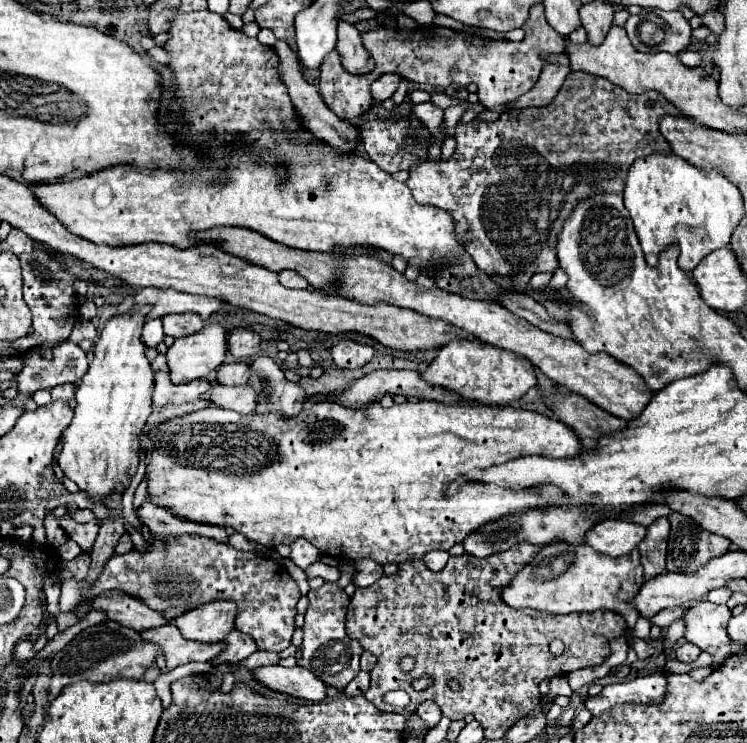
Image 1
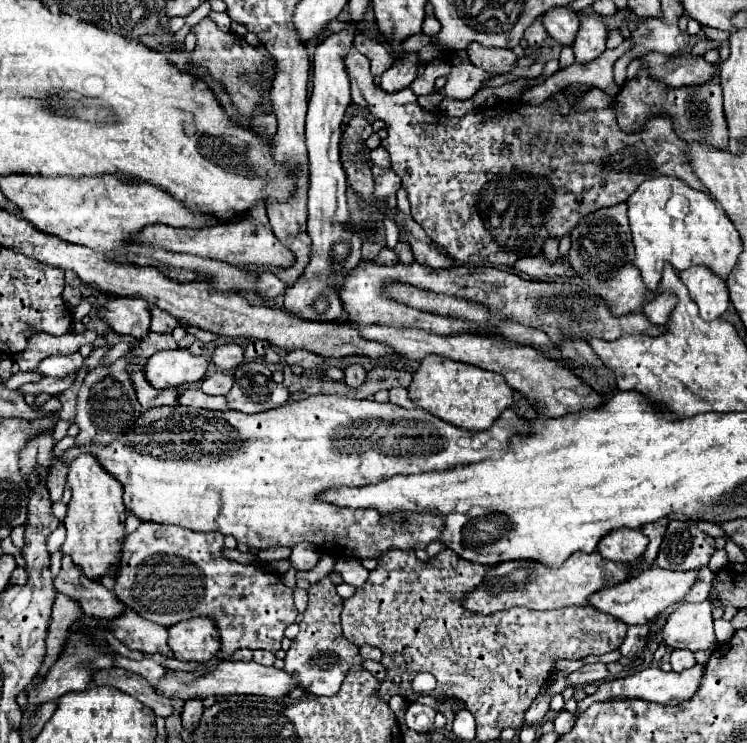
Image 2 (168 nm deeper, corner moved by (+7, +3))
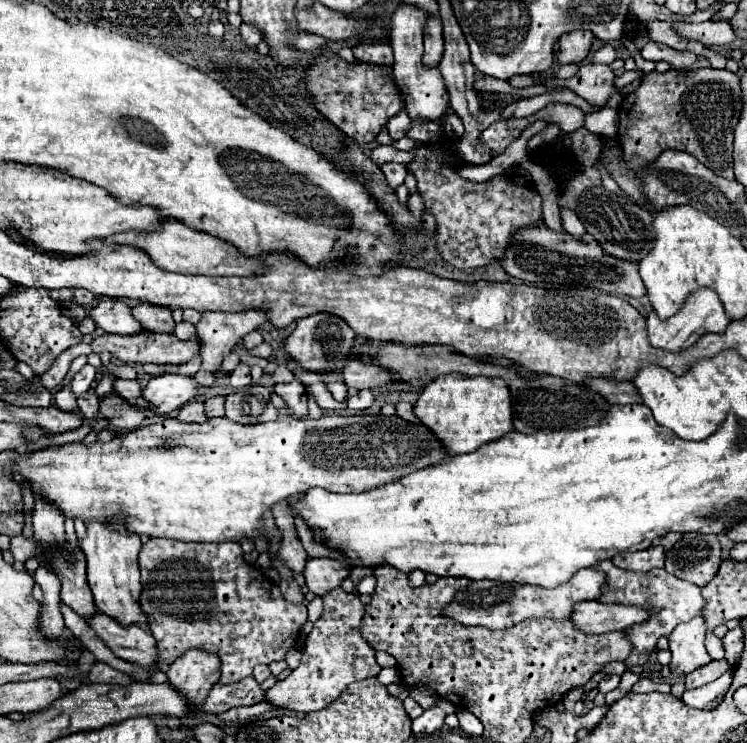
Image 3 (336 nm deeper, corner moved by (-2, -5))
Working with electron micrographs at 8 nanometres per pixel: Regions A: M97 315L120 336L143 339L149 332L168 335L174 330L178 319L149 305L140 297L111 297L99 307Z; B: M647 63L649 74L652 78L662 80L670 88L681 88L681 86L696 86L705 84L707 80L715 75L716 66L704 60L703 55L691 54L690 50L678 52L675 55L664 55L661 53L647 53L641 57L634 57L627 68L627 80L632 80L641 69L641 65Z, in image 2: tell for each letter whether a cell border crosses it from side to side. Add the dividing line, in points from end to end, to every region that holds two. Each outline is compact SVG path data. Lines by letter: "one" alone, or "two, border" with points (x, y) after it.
A: two, border (149, 305), (150, 318), (149, 331)
B: one

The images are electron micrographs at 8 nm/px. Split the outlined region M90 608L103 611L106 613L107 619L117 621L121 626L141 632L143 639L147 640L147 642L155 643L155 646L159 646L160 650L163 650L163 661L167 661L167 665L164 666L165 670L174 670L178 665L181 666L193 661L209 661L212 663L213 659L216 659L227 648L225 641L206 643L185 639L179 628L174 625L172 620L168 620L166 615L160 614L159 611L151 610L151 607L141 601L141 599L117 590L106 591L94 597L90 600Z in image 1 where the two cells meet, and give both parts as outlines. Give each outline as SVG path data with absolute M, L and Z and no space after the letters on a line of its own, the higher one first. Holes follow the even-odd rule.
M117 590L106 591L94 597L90 600L90 608L103 611L107 619L138 632L172 623L166 615L151 610L141 599Z
M174 622L142 631L141 636L147 642L155 643L163 650L163 661L167 661L165 670L174 670L178 665L193 661L213 662L226 648L225 641L216 643L196 642L185 639Z

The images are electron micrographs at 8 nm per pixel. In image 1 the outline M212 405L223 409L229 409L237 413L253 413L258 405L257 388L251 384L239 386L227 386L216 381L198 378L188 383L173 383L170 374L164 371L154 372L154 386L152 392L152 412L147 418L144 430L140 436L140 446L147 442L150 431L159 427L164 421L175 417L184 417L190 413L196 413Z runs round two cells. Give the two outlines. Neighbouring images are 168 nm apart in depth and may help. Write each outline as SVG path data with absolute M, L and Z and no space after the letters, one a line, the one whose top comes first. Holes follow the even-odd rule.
M154 372L152 412L140 436L140 446L143 447L147 442L150 431L159 427L164 421L211 407L212 402L203 399L202 395L209 391L215 382L198 378L188 383L173 383L169 373Z
M215 382L202 398L214 406L244 414L255 412L258 405L257 388L251 384L227 386Z

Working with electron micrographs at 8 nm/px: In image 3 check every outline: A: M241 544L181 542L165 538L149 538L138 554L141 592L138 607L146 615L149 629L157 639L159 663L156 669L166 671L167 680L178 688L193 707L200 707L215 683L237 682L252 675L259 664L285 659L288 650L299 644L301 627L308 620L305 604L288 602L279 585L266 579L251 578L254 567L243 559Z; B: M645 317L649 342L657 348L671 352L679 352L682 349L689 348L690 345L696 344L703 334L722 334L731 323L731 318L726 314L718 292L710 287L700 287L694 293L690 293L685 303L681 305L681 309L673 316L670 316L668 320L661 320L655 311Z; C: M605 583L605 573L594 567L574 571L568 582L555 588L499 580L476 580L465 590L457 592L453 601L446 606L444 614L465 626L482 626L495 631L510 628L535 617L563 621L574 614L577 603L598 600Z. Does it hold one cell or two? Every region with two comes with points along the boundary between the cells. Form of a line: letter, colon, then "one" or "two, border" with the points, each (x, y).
A: two, border (166, 670), (187, 649), (201, 647), (215, 653), (220, 659), (220, 676), (218, 680)
B: one
C: one

